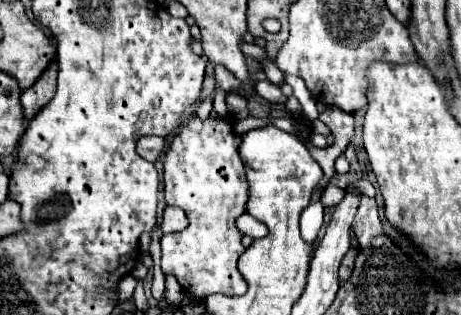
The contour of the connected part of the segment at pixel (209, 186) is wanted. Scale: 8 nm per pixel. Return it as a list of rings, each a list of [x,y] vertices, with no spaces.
[[[189,117],[165,155],[165,201],[181,207],[189,225],[179,233],[161,237],[161,269],[165,275],[177,277],[187,295],[197,299],[213,293],[233,297],[247,291],[247,283],[237,269],[237,259],[245,247],[241,245],[241,231],[235,227],[235,217],[245,211],[247,179],[237,153],[241,139],[229,123],[221,117],[205,121]]]

